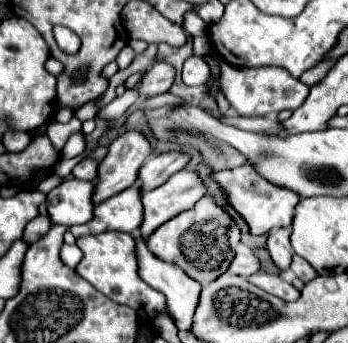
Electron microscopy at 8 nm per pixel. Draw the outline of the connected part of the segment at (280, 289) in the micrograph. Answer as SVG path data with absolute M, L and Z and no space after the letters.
M253 274L247 278L249 282L253 282L253 286L259 286L261 290L281 298L281 300L297 300L299 298L299 292L281 276L277 274Z

